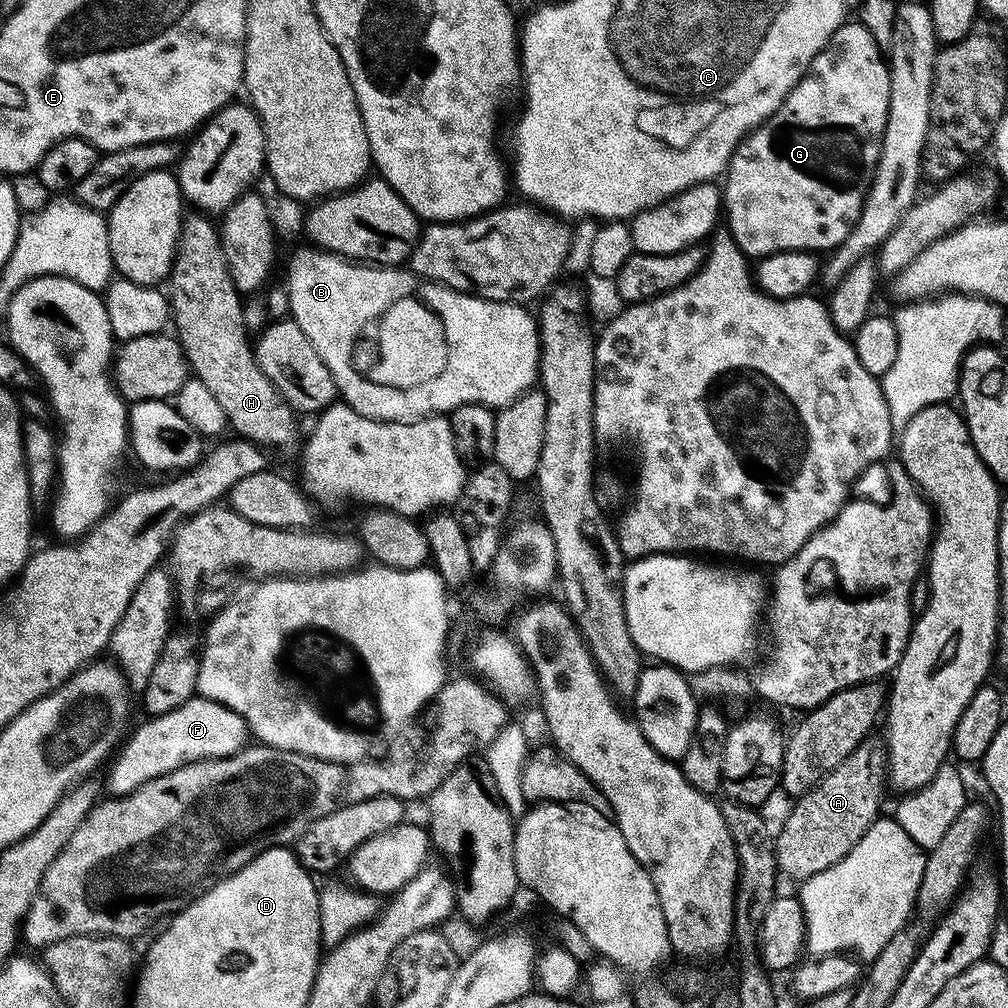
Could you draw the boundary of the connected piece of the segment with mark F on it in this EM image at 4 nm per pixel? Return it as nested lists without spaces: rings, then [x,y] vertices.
[[[193,698],[178,706],[178,710],[170,710],[170,714],[153,716],[145,721],[136,733],[133,731],[123,741],[118,755],[111,761],[112,773],[108,776],[108,784],[106,780],[106,788],[112,796],[124,796],[162,774],[170,774],[170,770],[193,764],[195,760],[221,760],[223,756],[232,756],[250,740],[247,720],[234,710],[203,698]]]

